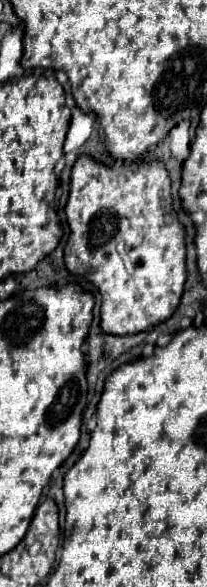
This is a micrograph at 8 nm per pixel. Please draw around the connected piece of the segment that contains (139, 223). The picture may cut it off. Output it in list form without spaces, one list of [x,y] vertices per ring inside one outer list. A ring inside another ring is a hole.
[[[79,156],[71,172],[71,192],[67,202],[69,240],[65,246],[65,264],[69,272],[87,276],[101,292],[101,330],[107,334],[137,334],[155,324],[167,320],[181,302],[183,286],[187,280],[187,248],[185,248],[185,226],[173,210],[171,178],[163,160],[155,158],[149,162],[137,162],[135,168],[121,166],[113,168],[97,162],[91,156]],[[125,240],[135,272],[129,274],[123,266],[123,258],[117,252],[117,242]]]

